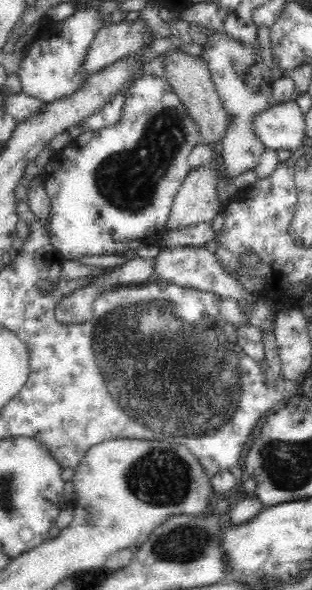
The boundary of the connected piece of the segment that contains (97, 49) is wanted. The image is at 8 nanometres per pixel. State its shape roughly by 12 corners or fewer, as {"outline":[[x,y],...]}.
{"outline":[[138,19],[107,24],[87,46],[87,76],[151,40]]}

